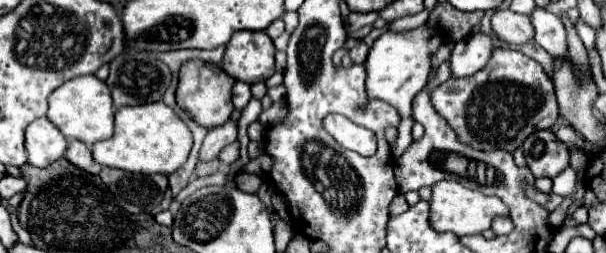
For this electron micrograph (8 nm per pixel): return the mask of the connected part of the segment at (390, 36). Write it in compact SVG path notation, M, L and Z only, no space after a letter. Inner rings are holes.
M422 25L422 27L406 31L406 33L386 31L370 47L368 59L364 63L364 67L366 67L366 95L368 95L368 99L380 99L384 103L390 103L392 107L398 109L401 117L400 125L397 127L398 137L394 157L400 157L404 153L404 149L412 143L411 129L415 123L412 116L412 99L416 93L420 93L426 87L432 53L440 47L442 39L444 39L442 33L438 39L432 33L432 29Z

